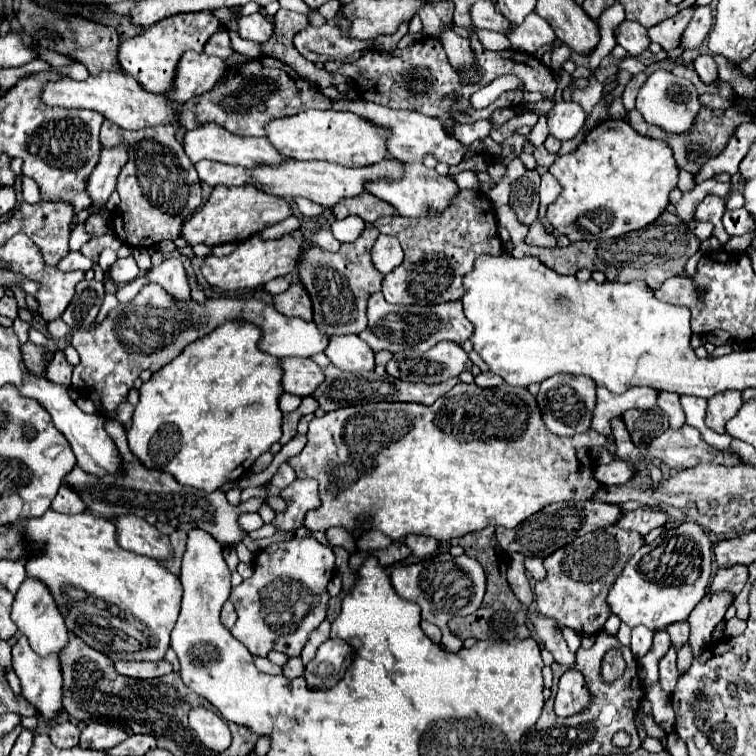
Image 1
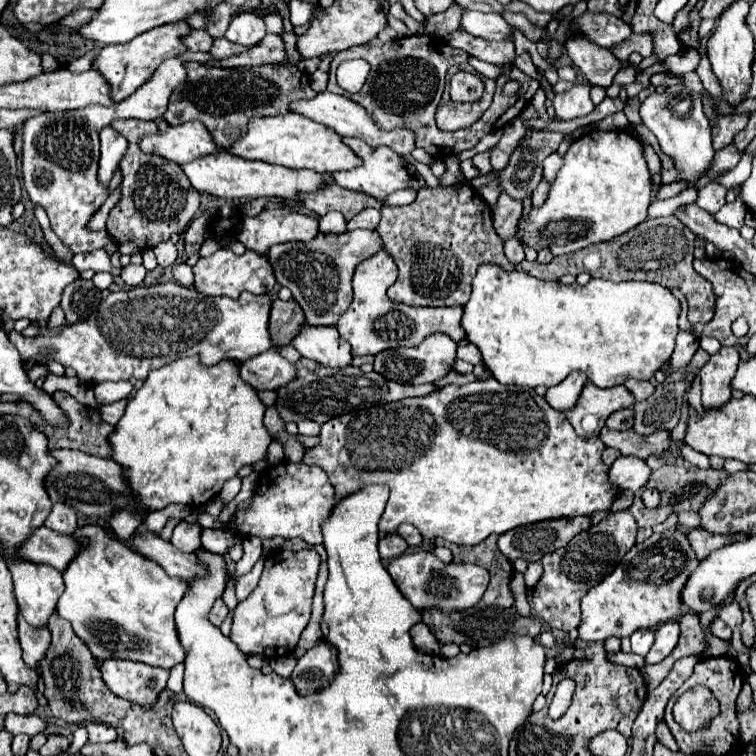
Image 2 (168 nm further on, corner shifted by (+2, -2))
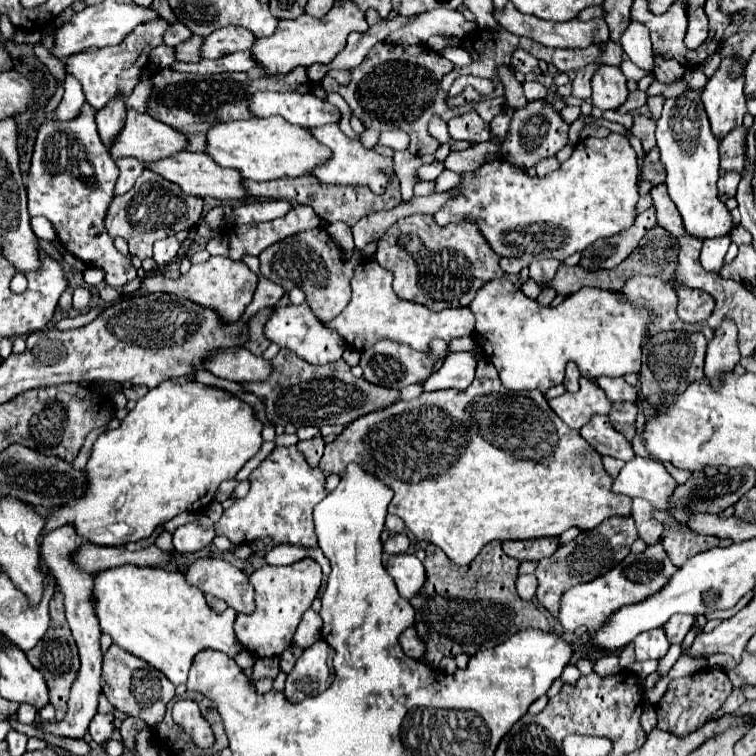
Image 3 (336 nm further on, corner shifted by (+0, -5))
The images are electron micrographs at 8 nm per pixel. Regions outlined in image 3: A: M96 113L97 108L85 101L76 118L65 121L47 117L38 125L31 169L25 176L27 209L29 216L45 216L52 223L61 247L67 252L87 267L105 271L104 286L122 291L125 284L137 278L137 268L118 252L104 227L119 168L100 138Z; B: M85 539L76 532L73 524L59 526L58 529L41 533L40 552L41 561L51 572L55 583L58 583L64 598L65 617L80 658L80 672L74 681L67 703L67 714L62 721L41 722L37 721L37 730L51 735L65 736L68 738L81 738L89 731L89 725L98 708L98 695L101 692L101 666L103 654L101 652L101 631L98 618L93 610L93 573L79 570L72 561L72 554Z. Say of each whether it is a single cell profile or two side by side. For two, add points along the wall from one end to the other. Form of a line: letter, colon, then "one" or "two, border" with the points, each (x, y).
A: one
B: one

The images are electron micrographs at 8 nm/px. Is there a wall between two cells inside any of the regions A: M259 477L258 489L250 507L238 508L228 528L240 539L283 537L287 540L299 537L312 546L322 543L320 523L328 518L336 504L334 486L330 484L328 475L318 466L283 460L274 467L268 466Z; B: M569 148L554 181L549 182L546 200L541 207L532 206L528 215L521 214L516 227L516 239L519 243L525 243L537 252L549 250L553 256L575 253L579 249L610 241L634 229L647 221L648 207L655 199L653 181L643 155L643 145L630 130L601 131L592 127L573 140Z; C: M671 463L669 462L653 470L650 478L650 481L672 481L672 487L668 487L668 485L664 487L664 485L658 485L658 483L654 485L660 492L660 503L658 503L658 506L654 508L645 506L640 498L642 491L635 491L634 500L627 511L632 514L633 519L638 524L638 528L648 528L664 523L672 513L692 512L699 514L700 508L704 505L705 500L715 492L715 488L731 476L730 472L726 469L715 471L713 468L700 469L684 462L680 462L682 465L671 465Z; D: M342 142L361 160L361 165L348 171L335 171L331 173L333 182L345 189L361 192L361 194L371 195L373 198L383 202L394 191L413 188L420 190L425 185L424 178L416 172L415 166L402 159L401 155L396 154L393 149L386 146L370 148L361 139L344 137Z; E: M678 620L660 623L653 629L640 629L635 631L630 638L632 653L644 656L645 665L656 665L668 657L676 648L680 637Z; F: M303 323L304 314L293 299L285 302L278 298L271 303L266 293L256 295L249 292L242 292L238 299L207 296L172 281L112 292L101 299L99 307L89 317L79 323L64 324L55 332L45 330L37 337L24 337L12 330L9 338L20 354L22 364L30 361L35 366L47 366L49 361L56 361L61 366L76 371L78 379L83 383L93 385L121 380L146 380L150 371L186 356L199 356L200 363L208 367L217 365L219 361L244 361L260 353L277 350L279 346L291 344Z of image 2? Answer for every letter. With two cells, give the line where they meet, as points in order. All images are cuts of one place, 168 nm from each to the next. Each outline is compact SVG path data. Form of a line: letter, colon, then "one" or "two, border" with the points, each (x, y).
A: one
B: one
C: one
D: one
E: two, border (655, 628), (653, 643), (645, 656)
F: two, border (271, 303), (267, 328), (271, 342), (278, 346)

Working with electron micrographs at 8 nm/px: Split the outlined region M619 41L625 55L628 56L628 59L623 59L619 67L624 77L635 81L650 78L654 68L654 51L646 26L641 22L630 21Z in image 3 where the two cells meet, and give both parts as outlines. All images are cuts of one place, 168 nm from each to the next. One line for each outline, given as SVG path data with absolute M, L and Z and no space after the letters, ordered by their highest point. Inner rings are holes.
M630 21L620 38L620 44L628 59L640 69L653 73L653 47L646 26L641 22Z
M623 59L619 68L622 70L624 77L626 77L627 80L641 81L652 76L651 72L640 69L639 66L633 64L633 62L631 62L629 59Z

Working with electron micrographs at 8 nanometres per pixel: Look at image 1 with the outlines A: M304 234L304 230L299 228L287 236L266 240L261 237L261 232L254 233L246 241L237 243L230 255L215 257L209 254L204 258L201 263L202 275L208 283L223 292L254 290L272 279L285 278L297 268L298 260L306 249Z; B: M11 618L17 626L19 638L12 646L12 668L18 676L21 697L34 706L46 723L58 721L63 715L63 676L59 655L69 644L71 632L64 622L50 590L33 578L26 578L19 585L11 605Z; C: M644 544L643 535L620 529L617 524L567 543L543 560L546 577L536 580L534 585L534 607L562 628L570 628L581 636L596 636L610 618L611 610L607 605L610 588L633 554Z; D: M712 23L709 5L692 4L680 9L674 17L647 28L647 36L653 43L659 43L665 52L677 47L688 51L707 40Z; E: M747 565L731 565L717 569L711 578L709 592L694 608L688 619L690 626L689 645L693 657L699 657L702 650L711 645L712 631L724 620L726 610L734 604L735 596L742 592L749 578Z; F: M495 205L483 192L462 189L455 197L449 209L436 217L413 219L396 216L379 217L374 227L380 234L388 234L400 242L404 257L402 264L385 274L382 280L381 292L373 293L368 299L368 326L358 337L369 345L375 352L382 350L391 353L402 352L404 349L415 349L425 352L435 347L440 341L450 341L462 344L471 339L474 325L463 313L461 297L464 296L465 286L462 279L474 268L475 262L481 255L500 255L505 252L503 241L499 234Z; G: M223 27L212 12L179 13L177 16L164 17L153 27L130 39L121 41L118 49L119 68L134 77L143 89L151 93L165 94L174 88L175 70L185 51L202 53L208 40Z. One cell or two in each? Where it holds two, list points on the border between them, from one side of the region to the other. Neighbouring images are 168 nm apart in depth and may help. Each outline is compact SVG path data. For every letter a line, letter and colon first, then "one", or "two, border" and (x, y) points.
A: one
B: two, border (19, 636), (22, 635), (40, 656), (51, 653), (58, 656)
C: one
D: two, border (697, 6), (680, 35), (679, 46)
E: two, border (709, 592), (729, 590), (734, 596)
F: two, border (381, 292), (393, 304), (424, 305), (449, 300), (460, 300)
G: one

